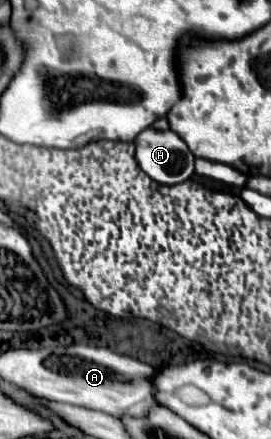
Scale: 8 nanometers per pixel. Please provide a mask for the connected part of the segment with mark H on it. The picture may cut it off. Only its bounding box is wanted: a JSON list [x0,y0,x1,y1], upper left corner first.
[133,128,195,184]

